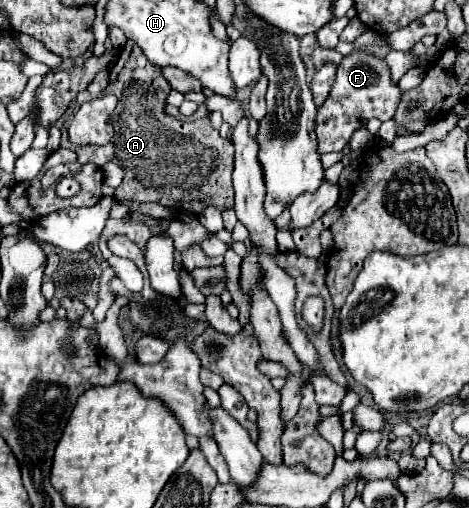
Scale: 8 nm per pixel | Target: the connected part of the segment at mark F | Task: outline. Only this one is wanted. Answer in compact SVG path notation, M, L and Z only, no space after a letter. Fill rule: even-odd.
M363 50L345 56L343 62L337 66L337 78L327 100L317 110L317 126L315 126L317 140L319 140L317 152L319 154L341 152L349 142L351 134L359 126L365 126L369 118L391 120L397 108L399 96L401 96L401 90L391 82L389 70L383 60L373 58Z

